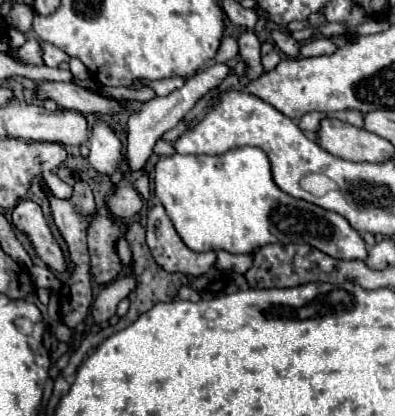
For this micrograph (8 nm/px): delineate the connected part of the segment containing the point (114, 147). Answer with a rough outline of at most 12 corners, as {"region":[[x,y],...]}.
{"region":[[97,121],[89,137],[89,163],[111,175],[121,161],[121,141]]}

